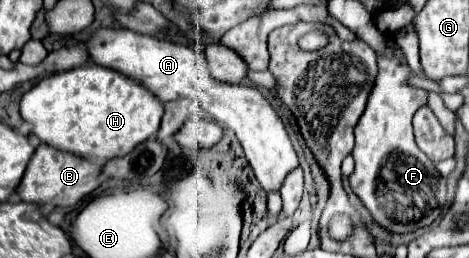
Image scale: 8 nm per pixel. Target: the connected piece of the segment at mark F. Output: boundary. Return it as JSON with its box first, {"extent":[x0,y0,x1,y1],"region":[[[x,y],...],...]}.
{"extent":[349,50,447,234],"region":[[[399,50],[395,58],[379,58],[379,80],[375,80],[367,108],[355,126],[355,170],[349,176],[351,190],[359,196],[373,220],[393,234],[435,226],[439,218],[429,216],[429,212],[433,212],[437,200],[447,200],[445,178],[413,140],[411,120],[415,110],[427,104],[427,96],[425,90],[407,86],[411,74]]]}

